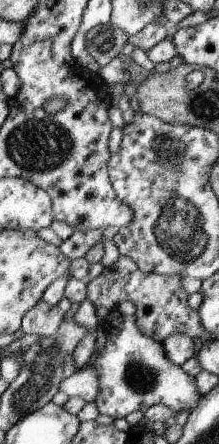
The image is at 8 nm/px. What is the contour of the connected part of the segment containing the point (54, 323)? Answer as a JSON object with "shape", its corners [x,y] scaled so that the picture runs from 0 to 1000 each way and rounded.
{"shape":[[[187,673],[123,707],[105,707],[91,739],[123,764],[242,761],[297,709],[260,689],[219,689]]]}

